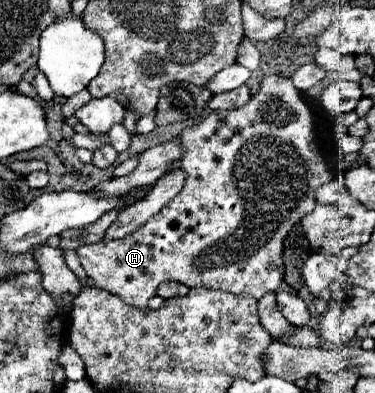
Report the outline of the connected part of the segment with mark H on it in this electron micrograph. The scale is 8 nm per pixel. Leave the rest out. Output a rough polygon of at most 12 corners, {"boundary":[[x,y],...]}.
{"boundary":[[272,70],[184,128],[180,194],[80,246],[142,312],[168,280],[256,300],[334,176]]}

